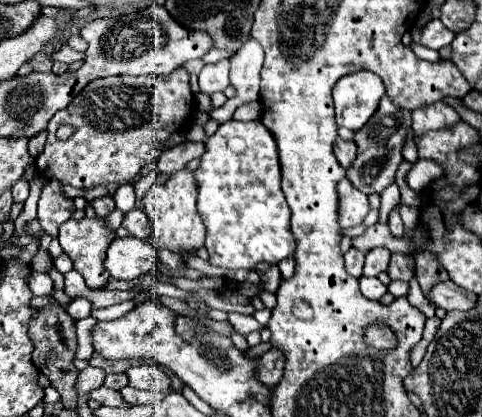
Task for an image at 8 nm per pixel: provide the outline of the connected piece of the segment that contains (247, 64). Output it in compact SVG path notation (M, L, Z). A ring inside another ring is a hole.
M249 39L231 59L231 87L235 89L235 97L227 99L223 107L211 111L211 117L215 121L225 123L231 119L233 111L239 105L259 99L261 67L263 67L263 49L255 39Z

